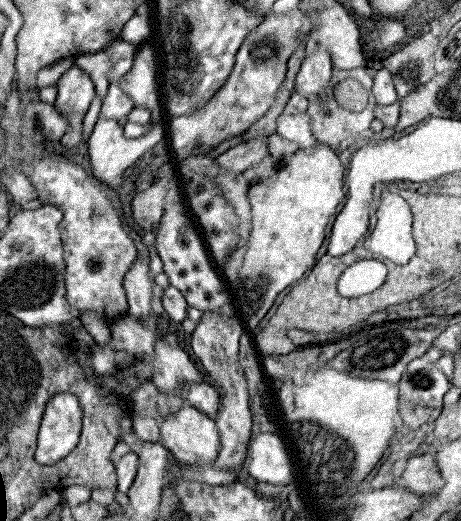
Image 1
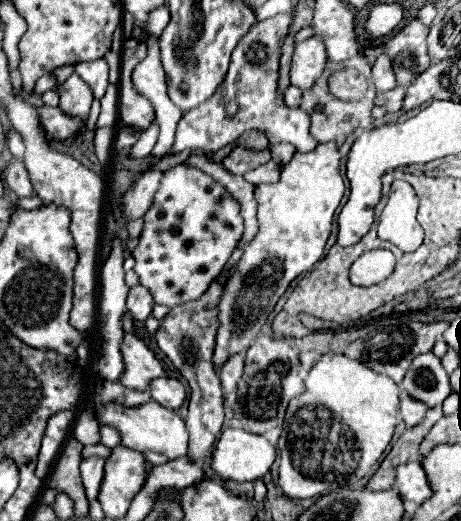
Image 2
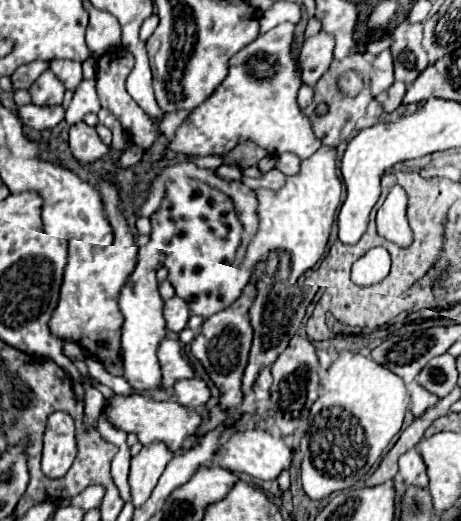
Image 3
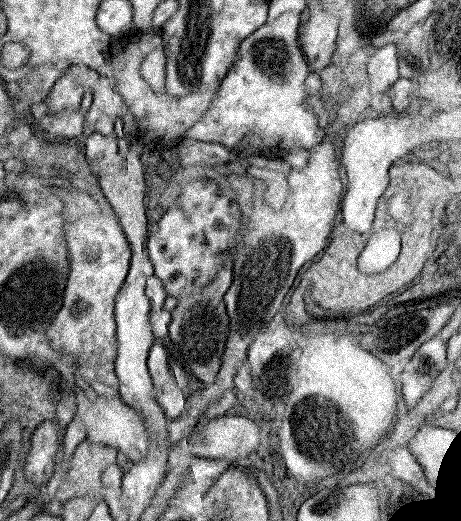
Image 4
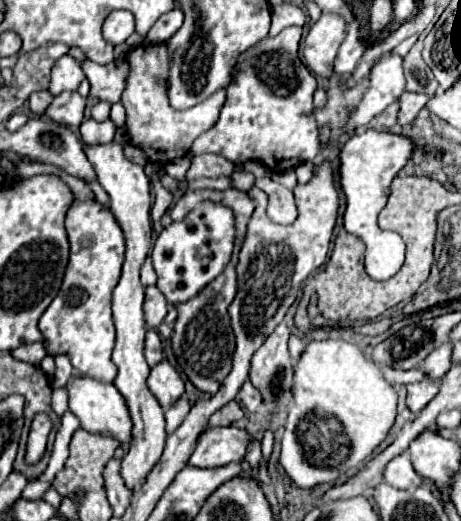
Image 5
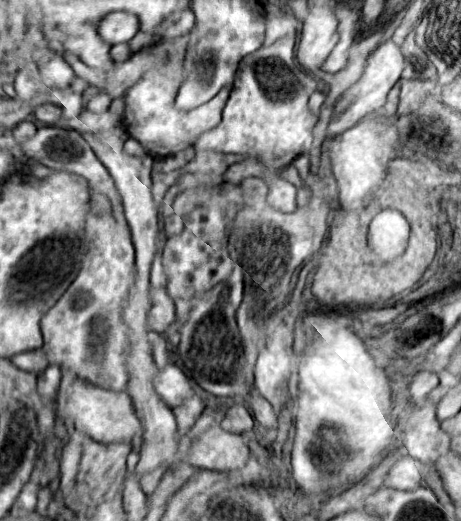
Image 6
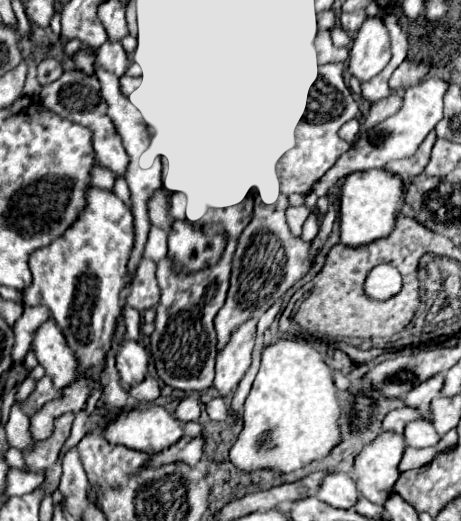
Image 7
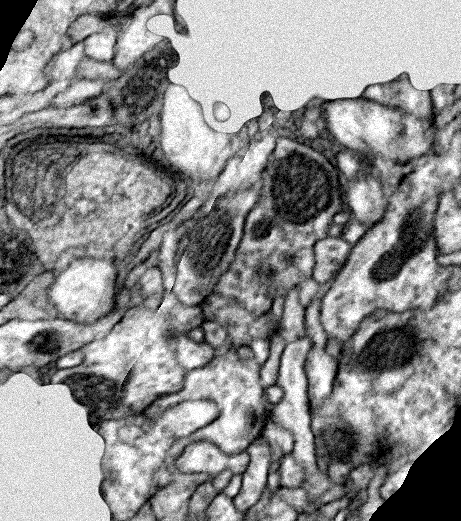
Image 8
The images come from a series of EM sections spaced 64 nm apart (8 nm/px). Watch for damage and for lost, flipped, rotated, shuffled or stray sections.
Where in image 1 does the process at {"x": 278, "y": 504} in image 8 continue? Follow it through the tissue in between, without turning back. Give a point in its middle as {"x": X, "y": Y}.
{"x": 77, "y": 93}

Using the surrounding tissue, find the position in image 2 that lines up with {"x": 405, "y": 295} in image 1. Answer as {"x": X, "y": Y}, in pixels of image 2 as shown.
{"x": 411, "y": 285}

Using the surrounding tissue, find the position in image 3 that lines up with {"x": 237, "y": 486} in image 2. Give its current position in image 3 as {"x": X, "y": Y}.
{"x": 261, "y": 490}

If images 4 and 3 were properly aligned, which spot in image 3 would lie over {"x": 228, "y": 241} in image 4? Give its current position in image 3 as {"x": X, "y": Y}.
{"x": 225, "y": 252}

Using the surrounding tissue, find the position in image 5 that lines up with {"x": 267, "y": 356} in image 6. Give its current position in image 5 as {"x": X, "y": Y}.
{"x": 262, "y": 351}

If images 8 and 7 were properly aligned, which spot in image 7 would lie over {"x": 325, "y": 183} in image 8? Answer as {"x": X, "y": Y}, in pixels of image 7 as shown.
{"x": 165, "y": 361}

